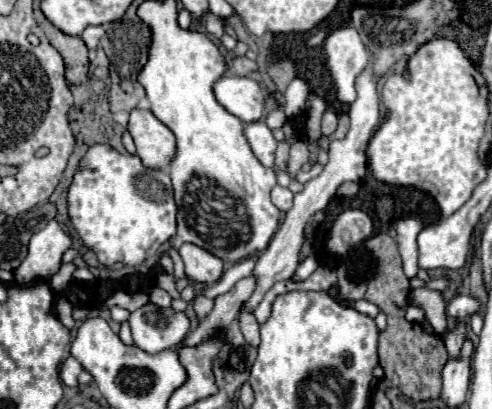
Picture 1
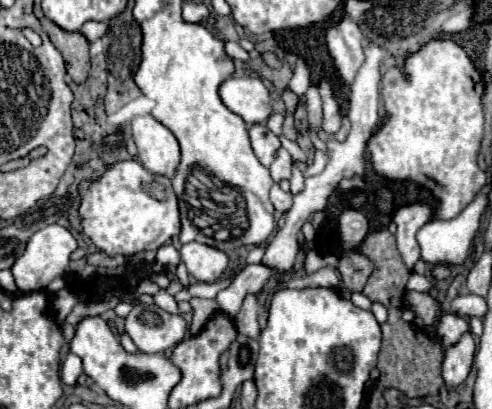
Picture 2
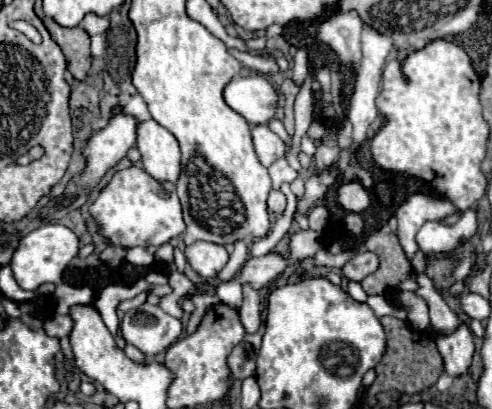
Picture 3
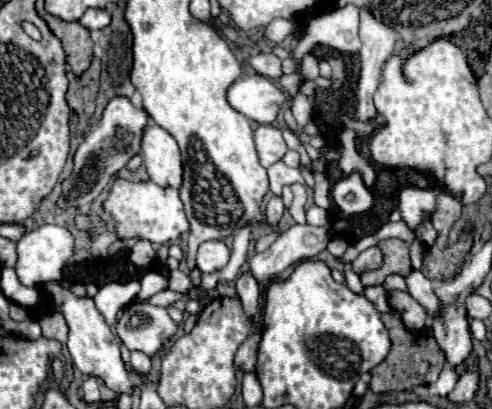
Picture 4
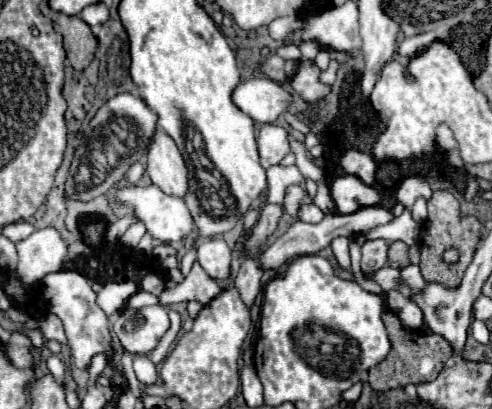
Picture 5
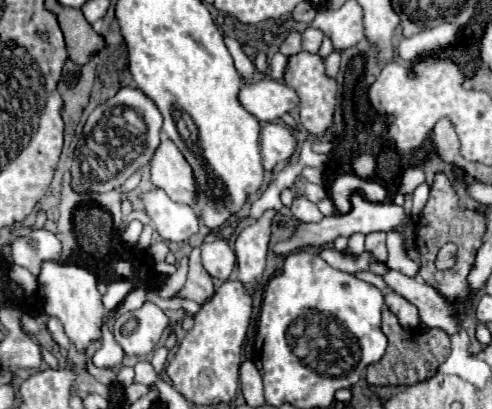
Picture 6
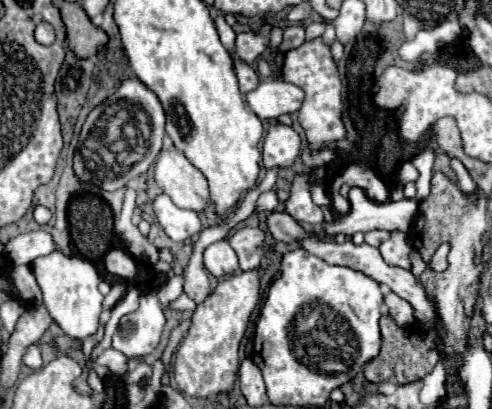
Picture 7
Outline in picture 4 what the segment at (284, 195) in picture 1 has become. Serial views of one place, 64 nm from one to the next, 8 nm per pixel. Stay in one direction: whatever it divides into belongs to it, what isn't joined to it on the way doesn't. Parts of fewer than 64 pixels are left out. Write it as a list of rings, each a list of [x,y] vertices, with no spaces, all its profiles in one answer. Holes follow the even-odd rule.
[[[272,196],[270,202],[268,202],[268,206],[266,206],[266,226],[268,228],[276,228],[278,222],[280,222],[280,218],[282,218],[282,214],[284,214],[284,202],[282,202],[282,198]]]

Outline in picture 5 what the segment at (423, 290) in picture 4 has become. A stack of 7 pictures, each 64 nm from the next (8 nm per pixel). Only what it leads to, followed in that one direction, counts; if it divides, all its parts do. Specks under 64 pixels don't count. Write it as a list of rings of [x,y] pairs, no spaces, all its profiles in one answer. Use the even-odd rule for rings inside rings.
[[[408,264],[408,266],[400,268],[400,276],[410,286],[412,292],[418,292],[418,290],[422,290],[426,286],[426,282],[424,282],[424,278],[420,274],[420,268],[416,264]]]

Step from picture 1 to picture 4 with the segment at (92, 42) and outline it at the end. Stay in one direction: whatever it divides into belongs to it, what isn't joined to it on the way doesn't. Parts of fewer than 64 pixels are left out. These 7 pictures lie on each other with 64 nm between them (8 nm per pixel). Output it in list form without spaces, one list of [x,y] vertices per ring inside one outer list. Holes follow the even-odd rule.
[[[88,8],[80,18],[80,24],[84,24],[88,30],[100,30],[110,24],[110,12],[106,8]]]

